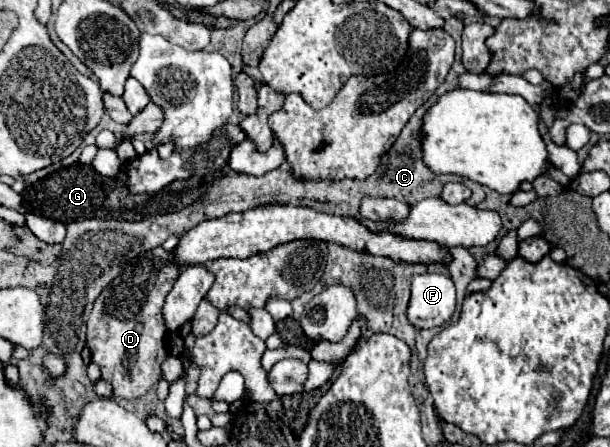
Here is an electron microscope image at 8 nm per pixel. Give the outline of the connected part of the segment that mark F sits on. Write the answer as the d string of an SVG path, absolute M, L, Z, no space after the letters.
M420 274L412 278L408 320L416 328L436 328L450 320L456 310L456 290L450 276Z

